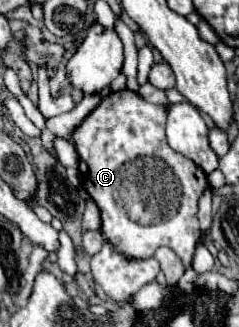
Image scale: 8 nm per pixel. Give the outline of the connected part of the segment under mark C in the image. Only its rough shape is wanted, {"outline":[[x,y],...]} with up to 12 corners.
{"outline":[[103,97],[77,127],[81,185],[125,259],[185,269],[205,171],[167,107]]}

